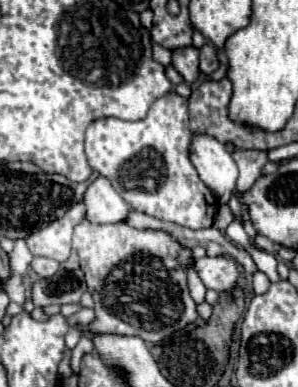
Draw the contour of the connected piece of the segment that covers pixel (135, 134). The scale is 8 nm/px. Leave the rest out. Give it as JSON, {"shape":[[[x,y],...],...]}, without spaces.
{"shape":[[[171,90],[151,106],[143,120],[93,120],[85,132],[85,154],[91,170],[105,176],[133,210],[201,230],[213,226],[217,198],[197,176],[189,160],[189,142],[187,100]]]}

